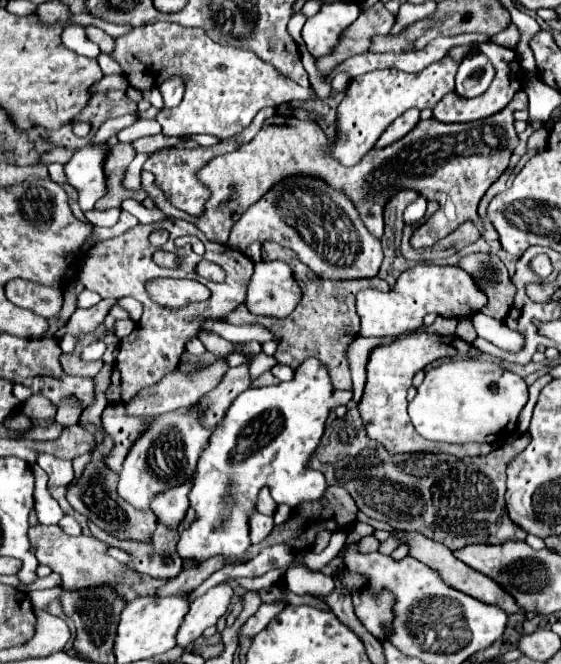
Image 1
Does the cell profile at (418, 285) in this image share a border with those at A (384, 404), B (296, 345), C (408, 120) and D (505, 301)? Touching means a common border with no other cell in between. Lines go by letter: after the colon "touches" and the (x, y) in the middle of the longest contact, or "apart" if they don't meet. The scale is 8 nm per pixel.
A: touches (405, 331)
B: touches (355, 303)
C: apart
D: touches (477, 284)

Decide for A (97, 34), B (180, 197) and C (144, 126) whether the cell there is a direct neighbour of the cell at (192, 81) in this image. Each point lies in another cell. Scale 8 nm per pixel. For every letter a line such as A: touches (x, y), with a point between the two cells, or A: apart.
A: touches (114, 46)
B: touches (251, 122)
C: touches (159, 124)

